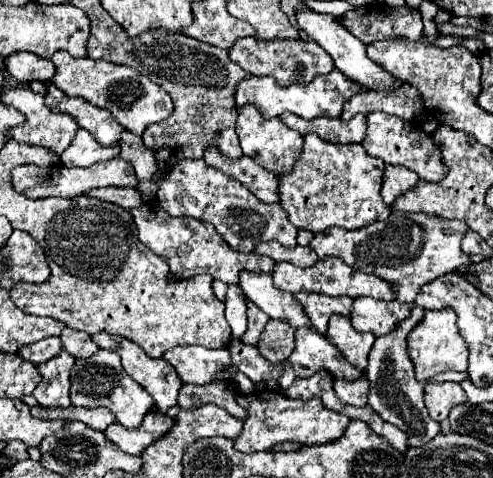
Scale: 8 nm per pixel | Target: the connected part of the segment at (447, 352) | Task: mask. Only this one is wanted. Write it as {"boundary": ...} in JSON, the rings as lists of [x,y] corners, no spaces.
{"boundary":[[[450,307],[440,311],[424,311],[422,321],[408,335],[408,353],[414,363],[416,379],[428,383],[430,377],[442,371],[466,371],[468,369],[468,343],[460,335],[456,325],[456,313]]]}

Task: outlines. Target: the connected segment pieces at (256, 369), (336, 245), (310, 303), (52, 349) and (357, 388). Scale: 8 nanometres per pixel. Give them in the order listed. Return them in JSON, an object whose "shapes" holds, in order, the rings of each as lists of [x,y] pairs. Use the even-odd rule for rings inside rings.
{"shapes":[[[[232,339],[228,345],[228,351],[232,355],[232,363],[234,367],[244,373],[248,379],[252,379],[254,383],[262,383],[264,379],[278,379],[282,375],[282,365],[274,365],[270,361],[266,361],[256,347],[240,343],[240,339]],[[268,367],[272,367],[272,371],[268,371]]],[[[398,211],[396,217],[388,221],[376,221],[368,227],[356,231],[344,231],[338,227],[328,229],[324,235],[314,235],[310,247],[320,259],[338,257],[358,271],[378,275],[392,283],[396,291],[396,301],[414,303],[420,287],[438,279],[446,273],[456,273],[470,265],[470,255],[460,249],[460,241],[466,227],[456,219],[444,219],[430,213],[404,213]]],[[[296,293],[296,299],[300,299],[300,303],[304,305],[304,309],[308,311],[308,317],[312,319],[312,329],[324,333],[328,327],[328,319],[336,313],[340,315],[350,315],[352,311],[352,297],[326,297],[326,295],[318,295],[318,293]]],[[[48,337],[48,339],[42,339],[42,341],[22,347],[18,353],[22,359],[26,359],[34,365],[40,365],[40,363],[52,359],[52,355],[56,355],[56,351],[60,351],[60,347],[62,347],[60,337]]],[[[358,379],[358,381],[334,381],[334,391],[344,403],[352,403],[356,407],[366,405],[366,393],[368,393],[368,379]]]]}

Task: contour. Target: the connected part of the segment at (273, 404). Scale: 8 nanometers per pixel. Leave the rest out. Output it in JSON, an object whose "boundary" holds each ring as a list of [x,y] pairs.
{"boundary":[[[268,389],[250,393],[250,395],[236,395],[236,401],[240,407],[248,411],[248,417],[244,419],[244,431],[238,439],[234,439],[234,447],[244,453],[254,451],[268,451],[276,443],[284,441],[298,441],[304,445],[316,445],[316,443],[328,443],[334,439],[340,439],[344,429],[348,427],[350,419],[342,413],[336,413],[332,409],[326,409],[320,401],[320,397],[312,397],[308,401],[304,399],[290,399],[276,391],[276,395]]]}

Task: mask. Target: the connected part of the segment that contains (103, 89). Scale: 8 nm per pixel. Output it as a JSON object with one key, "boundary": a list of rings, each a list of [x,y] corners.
{"boundary":[[[56,51],[52,55],[52,63],[56,65],[56,75],[52,77],[52,83],[64,91],[70,97],[82,97],[88,103],[108,109],[118,123],[128,129],[134,135],[142,135],[148,125],[158,123],[172,113],[172,99],[166,95],[162,87],[156,87],[146,75],[140,75],[140,71],[116,63],[108,63],[104,59],[74,59],[68,55],[68,51]]]}

